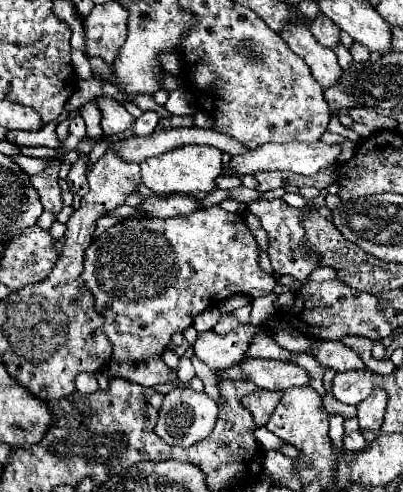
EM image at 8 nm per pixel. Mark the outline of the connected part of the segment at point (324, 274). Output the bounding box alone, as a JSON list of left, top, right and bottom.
[311,267,339,281]

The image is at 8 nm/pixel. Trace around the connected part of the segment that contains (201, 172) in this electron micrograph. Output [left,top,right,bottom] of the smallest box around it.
[141,145,223,195]

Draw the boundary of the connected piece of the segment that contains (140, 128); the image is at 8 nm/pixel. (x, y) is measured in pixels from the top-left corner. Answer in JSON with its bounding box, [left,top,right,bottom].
[133,111,159,137]

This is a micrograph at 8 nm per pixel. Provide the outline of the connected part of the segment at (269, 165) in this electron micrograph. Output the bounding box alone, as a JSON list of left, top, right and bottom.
[225,141,341,175]

